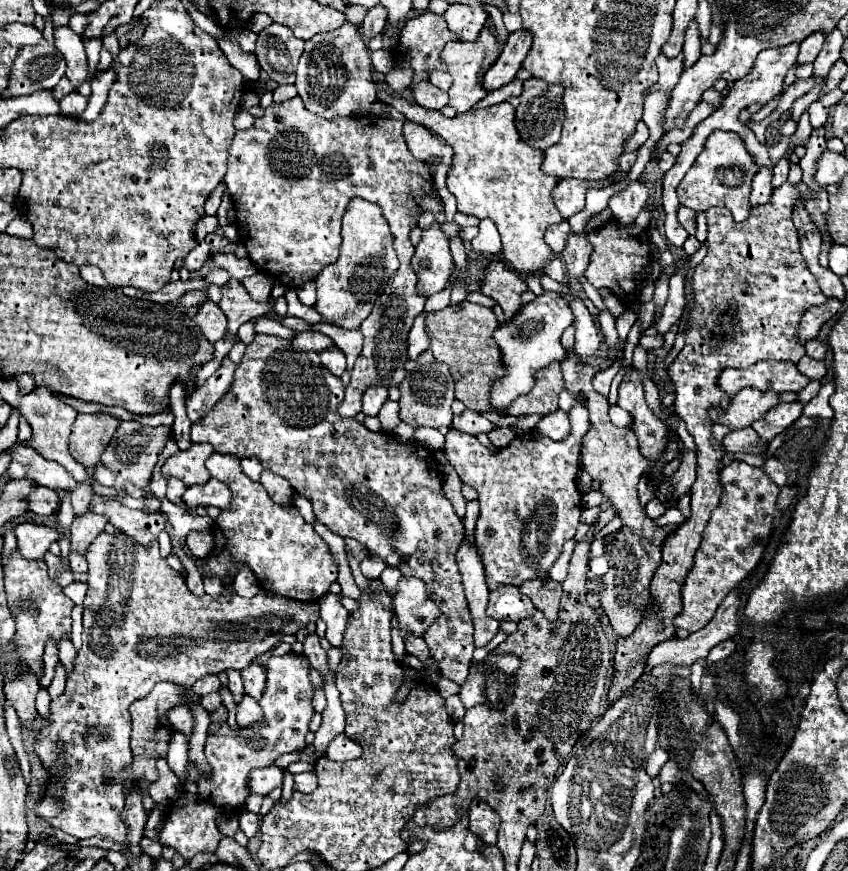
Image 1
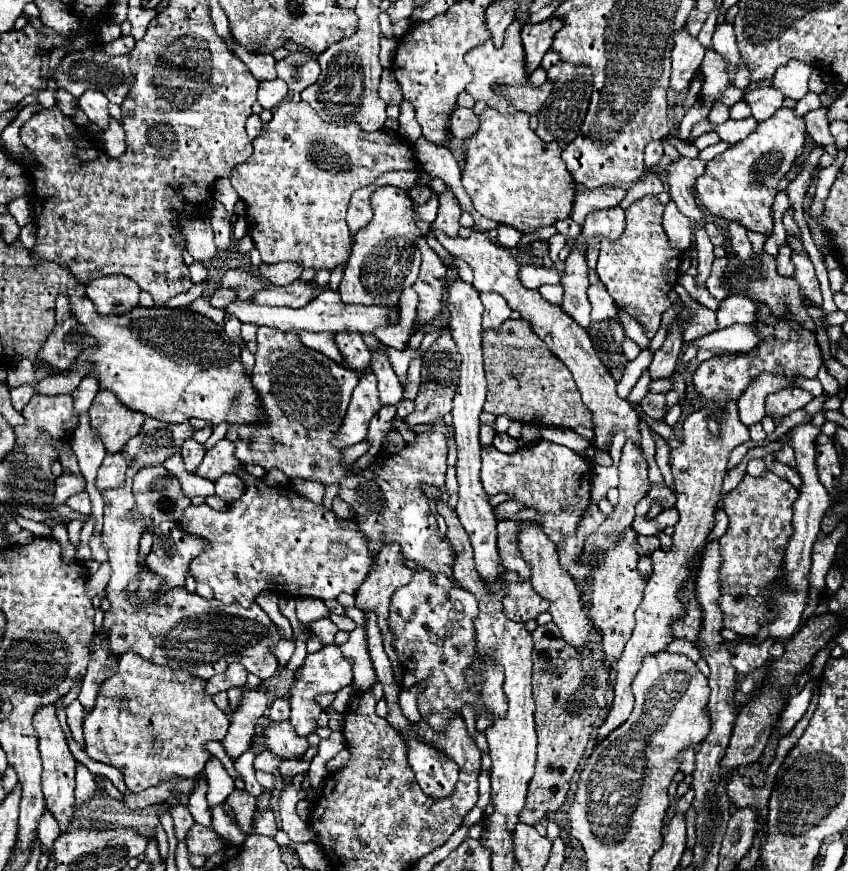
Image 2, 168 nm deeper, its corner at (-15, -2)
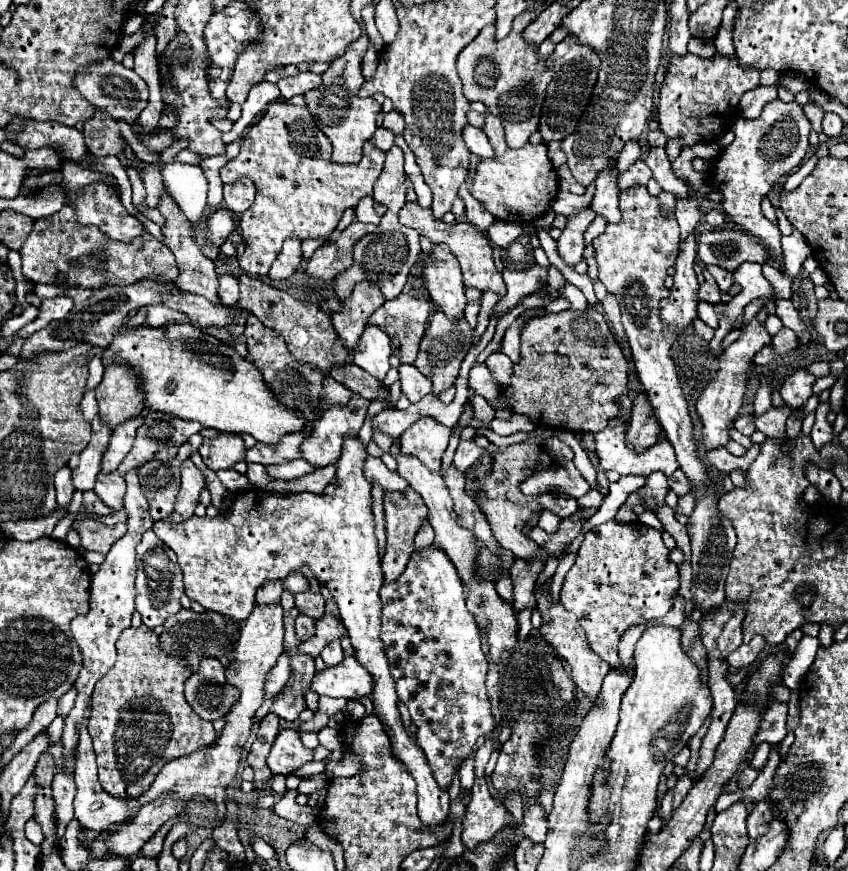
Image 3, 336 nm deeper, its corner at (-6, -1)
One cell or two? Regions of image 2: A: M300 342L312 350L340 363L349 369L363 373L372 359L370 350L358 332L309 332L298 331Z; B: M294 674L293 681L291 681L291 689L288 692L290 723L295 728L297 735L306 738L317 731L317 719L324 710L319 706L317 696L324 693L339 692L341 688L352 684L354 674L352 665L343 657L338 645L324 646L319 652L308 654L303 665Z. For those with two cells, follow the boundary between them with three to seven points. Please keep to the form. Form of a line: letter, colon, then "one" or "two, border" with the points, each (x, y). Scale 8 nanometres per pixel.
A: two, border (334, 333), (334, 342), (341, 353), (341, 364)
B: one

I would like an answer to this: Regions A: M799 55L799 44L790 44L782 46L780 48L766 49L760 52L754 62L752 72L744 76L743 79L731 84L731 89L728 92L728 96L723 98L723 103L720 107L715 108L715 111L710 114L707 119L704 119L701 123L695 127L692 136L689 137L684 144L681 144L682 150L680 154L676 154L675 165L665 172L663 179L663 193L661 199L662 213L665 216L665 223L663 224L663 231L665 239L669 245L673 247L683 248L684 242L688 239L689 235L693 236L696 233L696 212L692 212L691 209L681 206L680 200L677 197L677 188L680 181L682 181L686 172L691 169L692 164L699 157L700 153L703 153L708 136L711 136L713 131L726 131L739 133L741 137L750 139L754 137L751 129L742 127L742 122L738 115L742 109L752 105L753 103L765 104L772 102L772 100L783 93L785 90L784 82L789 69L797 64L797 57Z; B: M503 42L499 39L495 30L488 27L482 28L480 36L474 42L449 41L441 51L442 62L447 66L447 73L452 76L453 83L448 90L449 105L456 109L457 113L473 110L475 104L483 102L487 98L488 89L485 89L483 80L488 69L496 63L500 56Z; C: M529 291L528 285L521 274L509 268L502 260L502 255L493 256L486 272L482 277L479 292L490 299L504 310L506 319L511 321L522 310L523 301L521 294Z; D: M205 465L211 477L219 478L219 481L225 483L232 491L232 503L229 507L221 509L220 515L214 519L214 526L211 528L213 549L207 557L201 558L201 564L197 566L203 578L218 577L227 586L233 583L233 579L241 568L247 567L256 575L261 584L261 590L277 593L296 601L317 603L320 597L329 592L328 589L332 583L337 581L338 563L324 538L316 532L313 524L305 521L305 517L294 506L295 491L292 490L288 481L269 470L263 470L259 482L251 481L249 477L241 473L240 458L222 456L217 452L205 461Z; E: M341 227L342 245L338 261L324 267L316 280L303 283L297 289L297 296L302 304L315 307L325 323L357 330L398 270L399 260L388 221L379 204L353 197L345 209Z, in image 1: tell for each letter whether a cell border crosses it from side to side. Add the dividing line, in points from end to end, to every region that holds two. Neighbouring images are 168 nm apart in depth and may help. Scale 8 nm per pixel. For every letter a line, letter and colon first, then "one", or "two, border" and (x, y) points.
A: two, border (681, 206), (676, 214), (677, 221), (688, 235)
B: one
C: one
D: two, border (259, 481), (273, 500), (282, 504), (292, 504)
E: two, border (315, 280), (316, 300), (314, 305)

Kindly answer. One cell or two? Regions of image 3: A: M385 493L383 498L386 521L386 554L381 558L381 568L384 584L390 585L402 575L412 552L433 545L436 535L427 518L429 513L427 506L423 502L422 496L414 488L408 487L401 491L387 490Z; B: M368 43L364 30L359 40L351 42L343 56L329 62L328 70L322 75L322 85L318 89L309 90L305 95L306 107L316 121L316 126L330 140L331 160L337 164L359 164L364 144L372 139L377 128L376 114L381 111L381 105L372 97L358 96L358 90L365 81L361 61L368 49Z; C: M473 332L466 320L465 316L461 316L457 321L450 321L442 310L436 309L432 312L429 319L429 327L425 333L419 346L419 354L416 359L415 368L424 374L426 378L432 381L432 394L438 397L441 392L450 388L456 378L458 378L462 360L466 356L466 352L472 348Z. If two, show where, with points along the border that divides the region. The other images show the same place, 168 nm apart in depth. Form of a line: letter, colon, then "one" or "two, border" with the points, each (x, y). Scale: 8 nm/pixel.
A: two, border (426, 518), (421, 522), (413, 536), (414, 551)
B: one
C: one

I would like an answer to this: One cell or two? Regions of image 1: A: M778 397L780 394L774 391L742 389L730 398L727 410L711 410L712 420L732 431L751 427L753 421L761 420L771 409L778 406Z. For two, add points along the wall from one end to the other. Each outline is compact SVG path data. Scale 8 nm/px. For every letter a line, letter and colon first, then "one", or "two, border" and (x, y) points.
A: one

